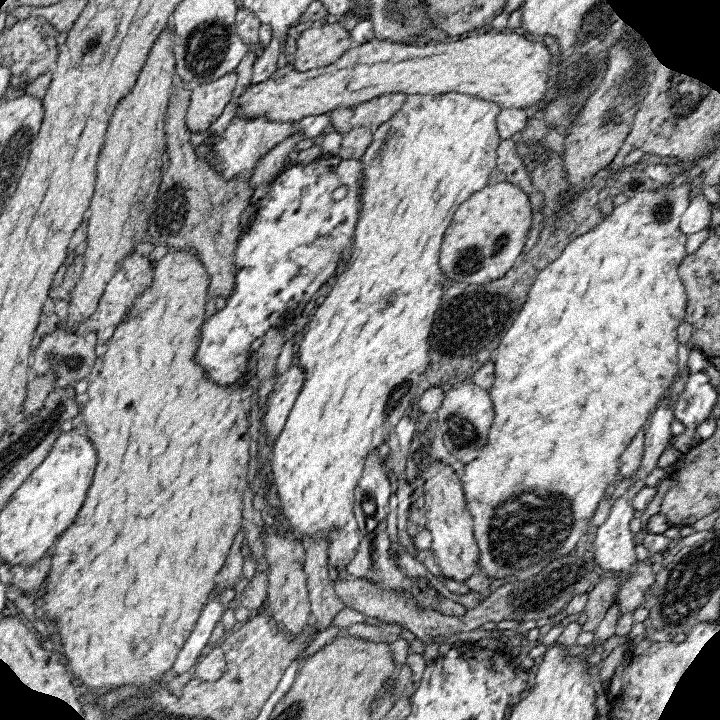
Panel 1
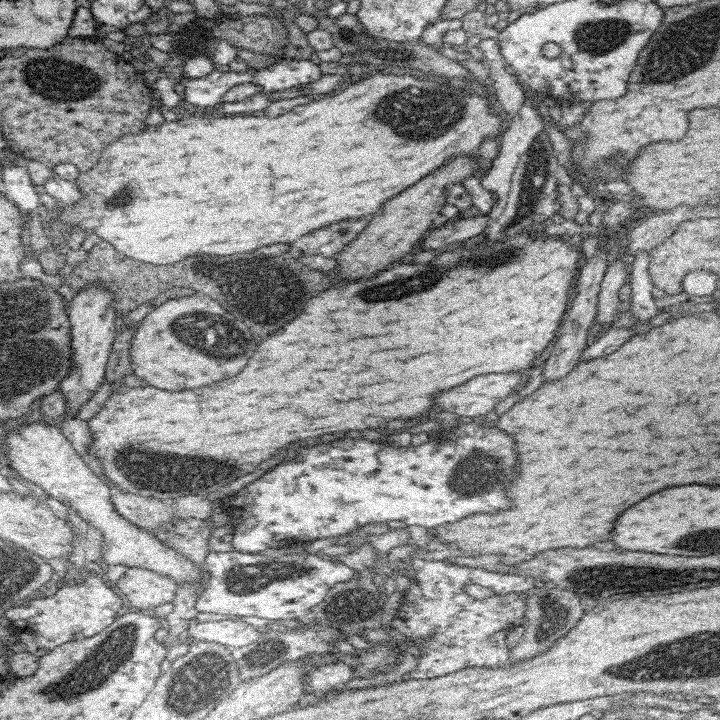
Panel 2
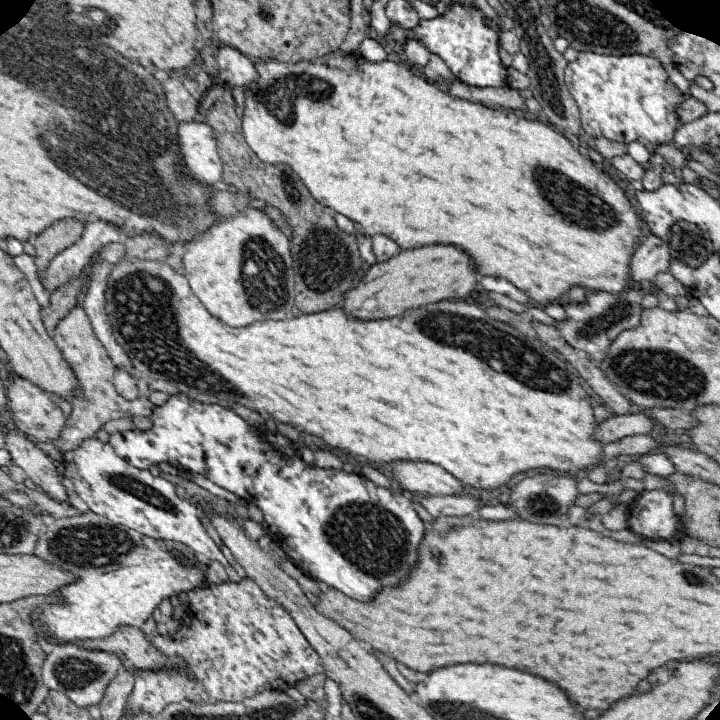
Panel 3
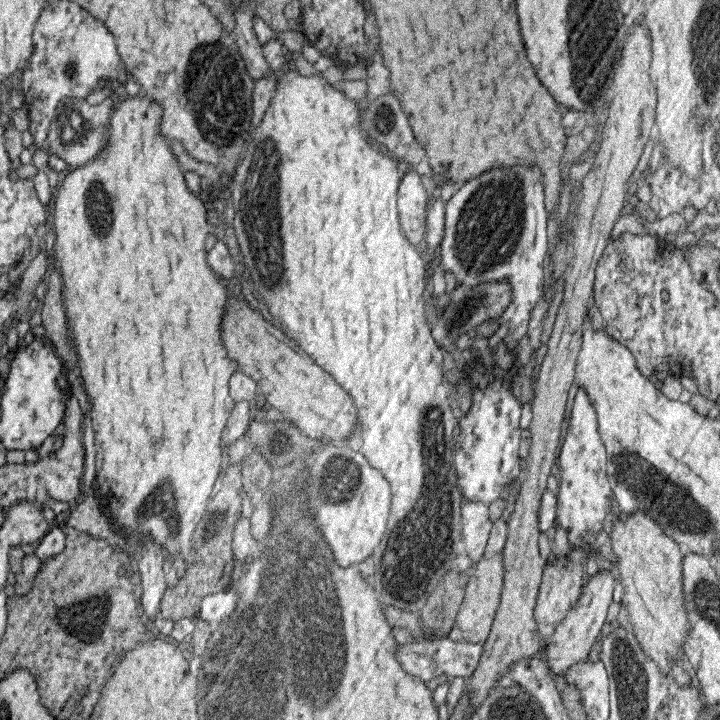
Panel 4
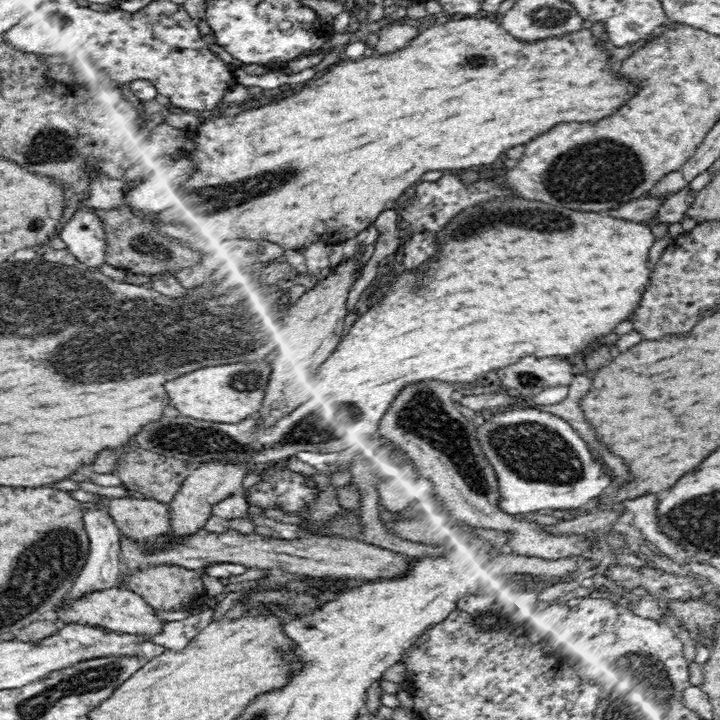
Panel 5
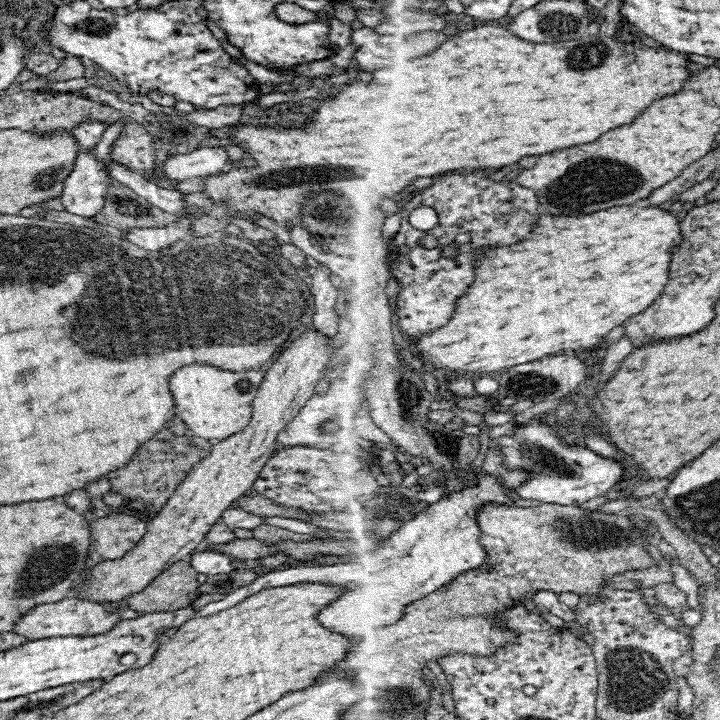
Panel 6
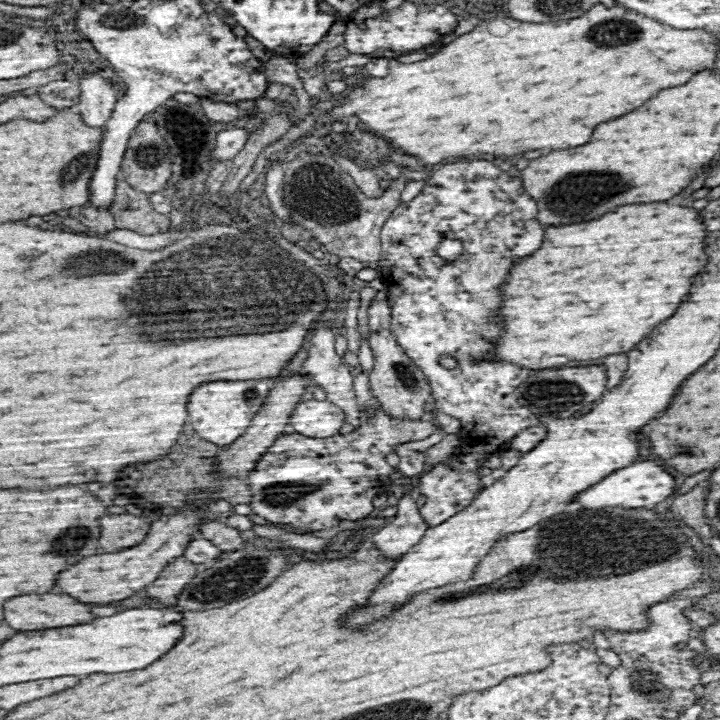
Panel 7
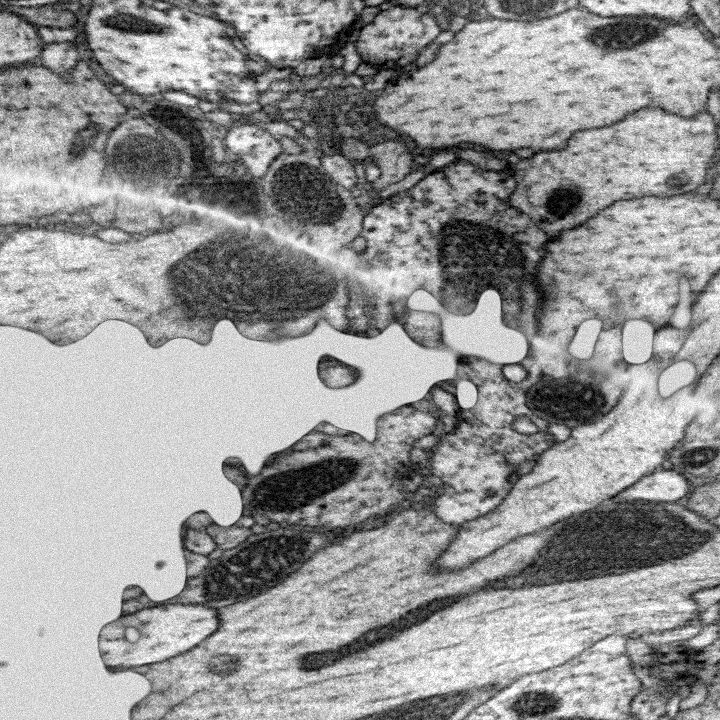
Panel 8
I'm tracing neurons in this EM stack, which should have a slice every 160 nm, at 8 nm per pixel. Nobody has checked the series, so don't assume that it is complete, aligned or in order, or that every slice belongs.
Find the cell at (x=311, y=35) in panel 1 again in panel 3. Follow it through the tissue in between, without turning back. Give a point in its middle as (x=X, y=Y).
(x=34, y=413)

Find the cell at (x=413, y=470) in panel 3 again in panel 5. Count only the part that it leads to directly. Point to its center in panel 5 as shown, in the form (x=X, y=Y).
(x=533, y=374)

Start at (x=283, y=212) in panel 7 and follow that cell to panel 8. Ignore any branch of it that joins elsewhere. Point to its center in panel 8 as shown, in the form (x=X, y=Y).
(x=258, y=148)

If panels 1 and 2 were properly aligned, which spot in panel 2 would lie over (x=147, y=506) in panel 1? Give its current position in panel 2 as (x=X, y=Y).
(x=617, y=445)

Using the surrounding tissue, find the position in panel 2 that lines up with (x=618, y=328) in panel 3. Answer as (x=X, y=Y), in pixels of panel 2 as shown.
(x=546, y=161)

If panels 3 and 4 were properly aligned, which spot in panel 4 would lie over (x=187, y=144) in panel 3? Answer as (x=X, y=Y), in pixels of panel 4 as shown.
(x=248, y=618)

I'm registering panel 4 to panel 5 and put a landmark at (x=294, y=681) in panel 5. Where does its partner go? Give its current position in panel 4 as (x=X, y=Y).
(x=661, y=470)

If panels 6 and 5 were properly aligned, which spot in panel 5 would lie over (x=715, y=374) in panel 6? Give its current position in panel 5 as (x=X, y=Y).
(x=719, y=385)

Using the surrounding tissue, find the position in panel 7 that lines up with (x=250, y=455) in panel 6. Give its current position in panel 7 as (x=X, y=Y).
(x=253, y=454)

